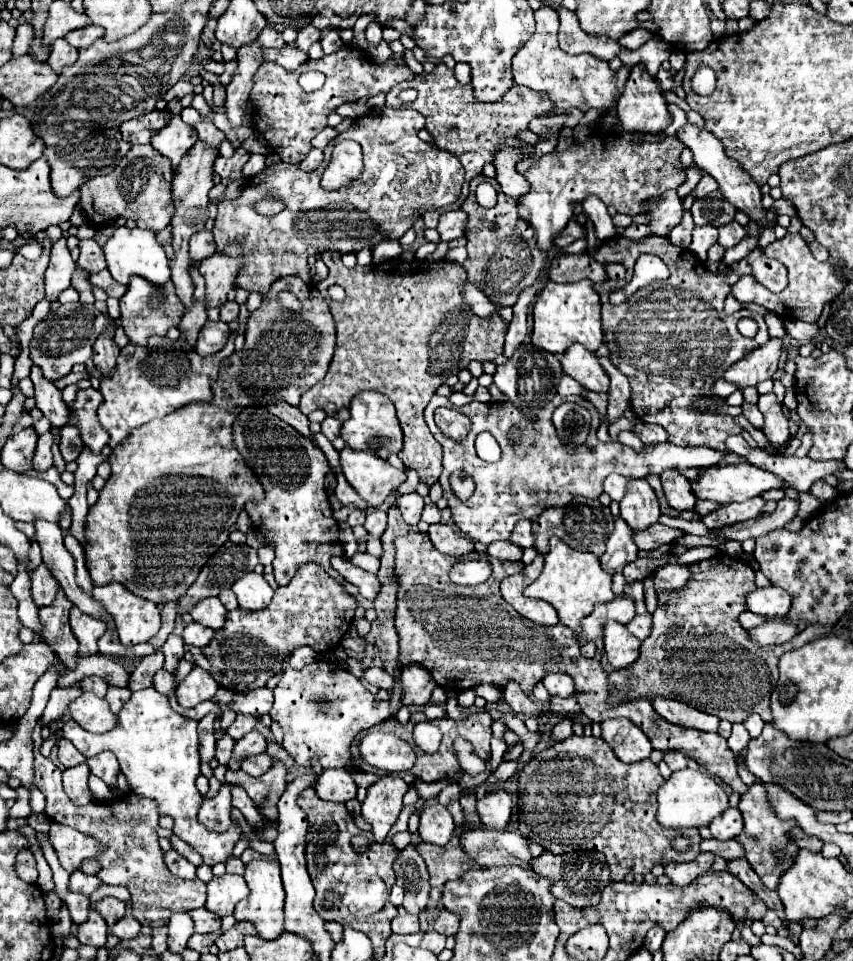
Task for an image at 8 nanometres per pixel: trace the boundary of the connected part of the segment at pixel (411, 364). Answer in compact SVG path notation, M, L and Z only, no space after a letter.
M327 252L323 254L323 262L329 266L329 276L317 290L327 296L327 288L337 284L345 290L343 302L333 302L327 298L331 314L337 324L337 346L333 362L325 374L325 378L307 390L301 396L299 410L303 414L311 414L313 410L325 410L327 416L333 416L341 422L349 418L351 400L363 390L375 390L391 398L397 408L397 418L401 422L405 440L399 452L401 462L419 474L419 480L425 484L435 484L441 476L441 446L429 432L423 410L429 404L431 396L451 374L459 374L471 360L495 360L503 352L505 330L503 322L487 322L473 314L473 310L463 302L463 284L467 282L467 272L461 264L453 264L447 260L427 262L427 260L391 260L383 262L381 270L377 266L355 266L347 268L341 262L341 254Z

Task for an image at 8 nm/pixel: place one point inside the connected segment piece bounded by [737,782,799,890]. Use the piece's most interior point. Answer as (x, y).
(770, 851)

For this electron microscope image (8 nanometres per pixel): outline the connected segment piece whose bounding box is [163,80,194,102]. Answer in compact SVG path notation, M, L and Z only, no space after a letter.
M181 80L167 91L165 96L163 96L163 99L167 102L173 100L174 98L181 99L185 95L192 93L193 90L194 86L189 81Z

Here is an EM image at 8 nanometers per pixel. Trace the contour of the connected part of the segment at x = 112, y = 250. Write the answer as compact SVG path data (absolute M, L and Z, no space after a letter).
M119 226L113 232L113 236L105 242L103 252L105 252L105 260L107 260L107 270L119 284L127 284L129 278L135 274L143 276L145 280L149 280L153 284L165 284L167 280L171 280L169 260L165 256L165 250L161 248L161 244L157 244L155 232L151 232L151 230L141 230L141 228L129 230L127 226Z

